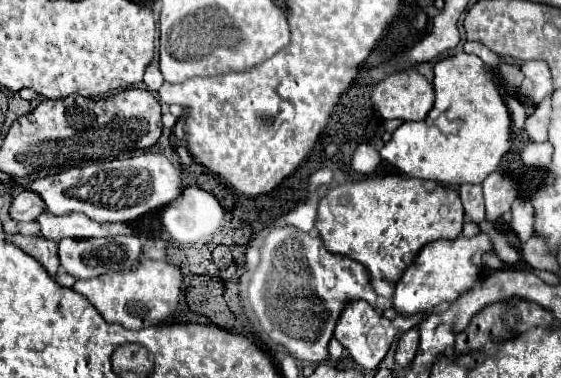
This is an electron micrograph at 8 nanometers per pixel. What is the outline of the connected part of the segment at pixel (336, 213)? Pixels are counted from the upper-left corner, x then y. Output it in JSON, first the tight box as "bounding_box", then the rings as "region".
{"bounding_box":[316,175,464,299],"region":[[[378,175],[338,185],[320,201],[316,217],[316,229],[326,249],[362,263],[370,273],[374,293],[386,299],[394,295],[394,285],[424,245],[444,237],[456,239],[462,225],[464,209],[454,189],[400,175]]]}

